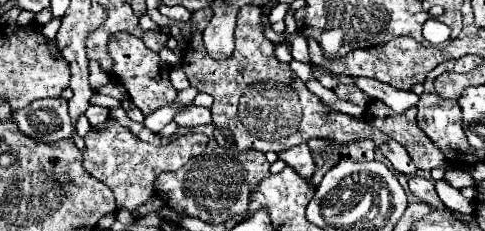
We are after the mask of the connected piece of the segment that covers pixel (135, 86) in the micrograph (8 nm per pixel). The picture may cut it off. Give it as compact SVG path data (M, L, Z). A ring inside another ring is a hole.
M114 33L114 37L110 37L108 43L108 53L114 61L112 65L112 75L118 77L118 83L126 89L130 101L144 113L150 115L152 111L170 105L176 97L176 89L172 87L168 75L170 75L170 67L164 65L158 57L158 53L150 51L142 41L138 41L138 37L132 37L128 33Z

